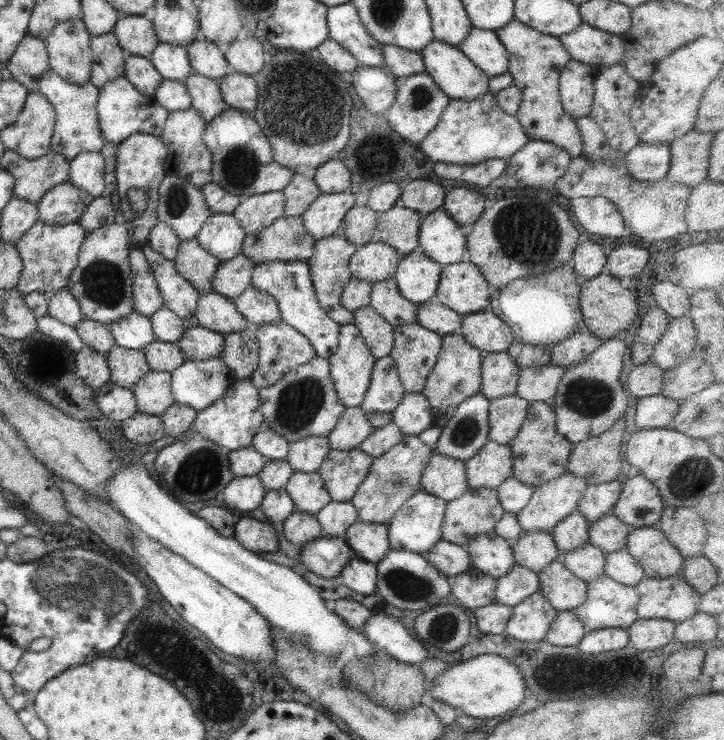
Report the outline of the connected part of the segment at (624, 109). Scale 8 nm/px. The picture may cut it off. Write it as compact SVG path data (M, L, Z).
M621 63L596 73L593 79L593 100L587 116L603 131L607 144L619 154L629 152L640 143L630 121L630 108L640 83L626 73Z

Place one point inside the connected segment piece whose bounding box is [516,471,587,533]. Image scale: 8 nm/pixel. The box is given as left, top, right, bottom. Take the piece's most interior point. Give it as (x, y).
(551, 501)

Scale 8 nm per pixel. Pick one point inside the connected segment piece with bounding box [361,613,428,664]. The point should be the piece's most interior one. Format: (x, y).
(387, 635)

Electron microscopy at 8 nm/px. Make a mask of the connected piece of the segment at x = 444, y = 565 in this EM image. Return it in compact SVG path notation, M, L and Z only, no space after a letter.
M443 539L437 541L431 550L420 555L447 578L457 576L471 566L468 552L464 547L451 544Z

